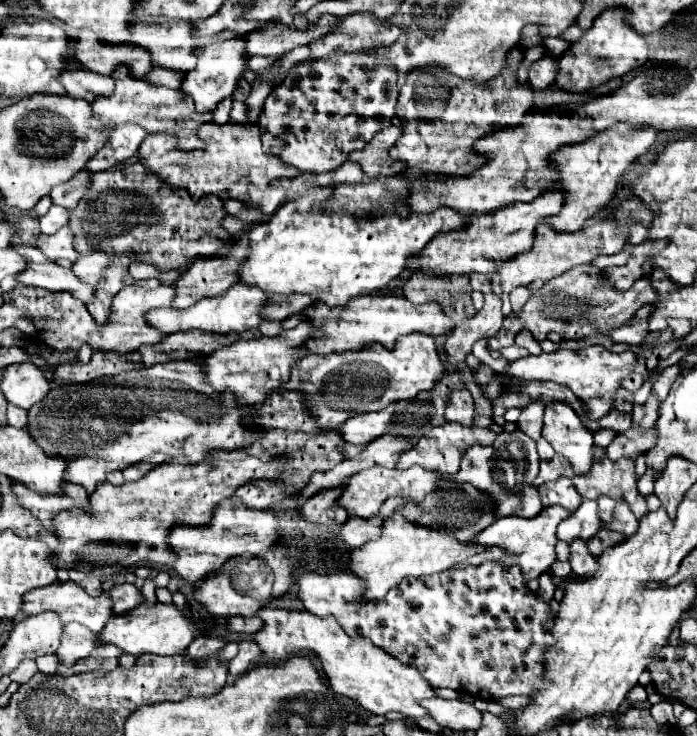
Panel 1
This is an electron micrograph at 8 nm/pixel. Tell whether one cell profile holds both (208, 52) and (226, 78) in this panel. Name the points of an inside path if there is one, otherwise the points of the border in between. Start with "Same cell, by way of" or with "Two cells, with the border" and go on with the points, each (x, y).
Same cell, by way of (210, 63), (227, 74)

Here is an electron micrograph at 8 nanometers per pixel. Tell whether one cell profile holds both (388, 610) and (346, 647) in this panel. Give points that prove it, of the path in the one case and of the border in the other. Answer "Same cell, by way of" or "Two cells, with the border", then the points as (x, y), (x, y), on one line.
Two cells, with the border (336, 620), (351, 637), (363, 636), (370, 638), (375, 645), (385, 650)

